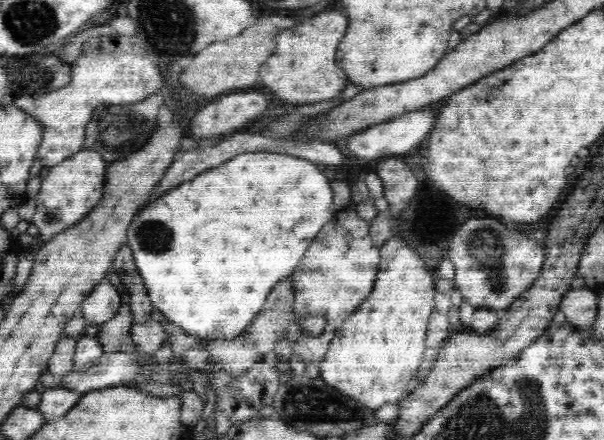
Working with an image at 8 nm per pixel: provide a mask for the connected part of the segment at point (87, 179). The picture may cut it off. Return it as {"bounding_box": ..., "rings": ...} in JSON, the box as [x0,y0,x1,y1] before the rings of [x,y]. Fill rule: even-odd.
{"bounding_box":[32,149,106,242],"rings":[[[81,149],[58,166],[44,171],[42,187],[35,198],[36,211],[32,221],[38,227],[41,242],[52,241],[94,210],[104,195],[106,166],[101,152]]]}

